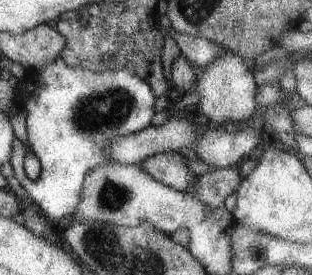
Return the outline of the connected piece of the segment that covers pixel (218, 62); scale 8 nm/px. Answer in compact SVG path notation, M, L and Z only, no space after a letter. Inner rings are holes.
M226 50L206 66L199 80L196 80L193 90L201 98L199 103L201 115L216 127L223 126L227 122L245 122L251 119L257 106L254 99L257 87L254 72L248 69L246 62L239 55Z

